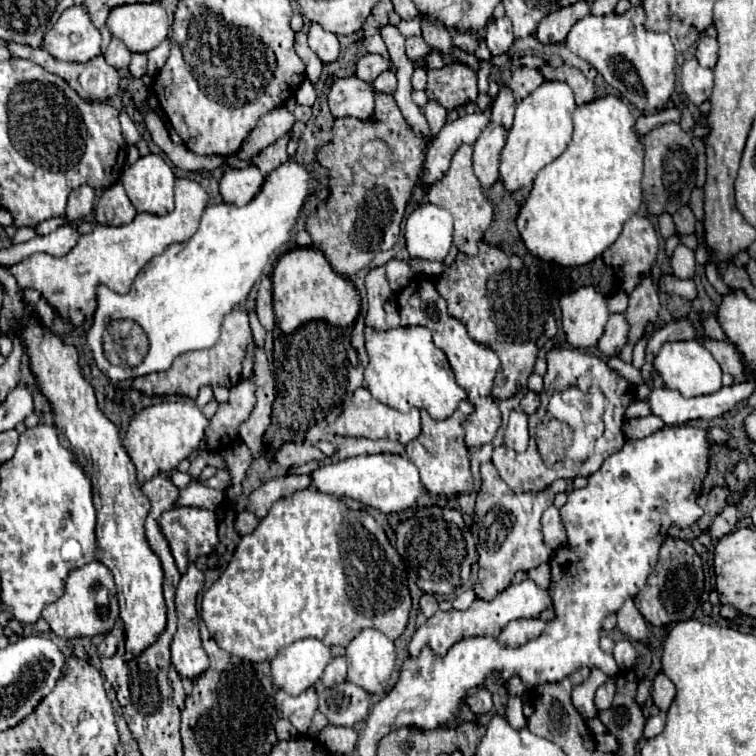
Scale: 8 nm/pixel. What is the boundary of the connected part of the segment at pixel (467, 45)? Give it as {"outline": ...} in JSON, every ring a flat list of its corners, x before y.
{"outline":[[454,32,452,44,456,44,456,48,460,48,460,50,464,50,464,52,470,52,470,54,472,54,474,48,476,48,476,42,474,42,472,34,468,34,468,32]]}

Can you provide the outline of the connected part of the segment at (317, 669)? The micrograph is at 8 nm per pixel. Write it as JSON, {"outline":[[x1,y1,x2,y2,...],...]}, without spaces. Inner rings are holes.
{"outline":[[296,640,294,644,282,648,270,662,274,684,292,696,298,696,320,680,330,660,330,648,320,640]]}

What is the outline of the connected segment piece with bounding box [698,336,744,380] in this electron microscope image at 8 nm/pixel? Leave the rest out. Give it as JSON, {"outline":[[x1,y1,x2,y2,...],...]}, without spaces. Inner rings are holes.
{"outline":[[702,336,698,340,708,352,712,352,714,360,720,364,722,372,728,372,734,376,734,380,742,380,744,378,744,364,738,356,738,352,734,350,732,344,728,342,720,342,720,340,712,340,708,336]]}

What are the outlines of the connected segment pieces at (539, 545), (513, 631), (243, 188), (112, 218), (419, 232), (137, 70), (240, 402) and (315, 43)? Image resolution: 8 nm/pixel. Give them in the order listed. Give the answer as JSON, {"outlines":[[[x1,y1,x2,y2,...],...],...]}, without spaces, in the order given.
{"outlines":[[[492,462,480,466,482,490,476,498,472,536,476,538,478,552,478,580,474,584,476,598,492,600,512,582,518,570,532,570,544,562,550,562,556,550,546,546,542,536,542,512,552,506,554,496,566,490,566,480,554,480,548,488,540,492,514,492,504,484]],[[532,618,532,620,512,620,504,632,498,636,500,644,504,644,506,648,520,648,524,646,528,640,534,640,536,636,540,636,540,632,544,632,544,620,540,618]],[[248,166,244,170,226,170,220,178,220,194,224,202,244,206,260,190,264,176,258,168]],[[122,182,112,184,110,188,104,190,96,204,96,220,98,224,106,226,120,226,132,222,136,216,136,208,128,200]],[[422,202,406,220,406,248,410,258,444,260,452,246,452,214]],[[134,54,132,62,130,62,130,72,134,78,142,78,146,74,146,64,148,64,148,56,146,54]],[[252,342,248,346,246,358,242,362,242,376,240,382,230,386,230,398,228,402,218,406,218,412,212,416,212,424,206,430,206,438,202,440,202,450,214,452,214,448,220,446,218,436,224,436,224,448,238,438,240,424,252,414,252,408,256,406,256,384,252,384,252,370,254,370,254,352,256,344]],[[312,24,308,30,308,46,318,54,324,64,330,64,340,54,340,44,336,34,326,32,320,24]]]}

